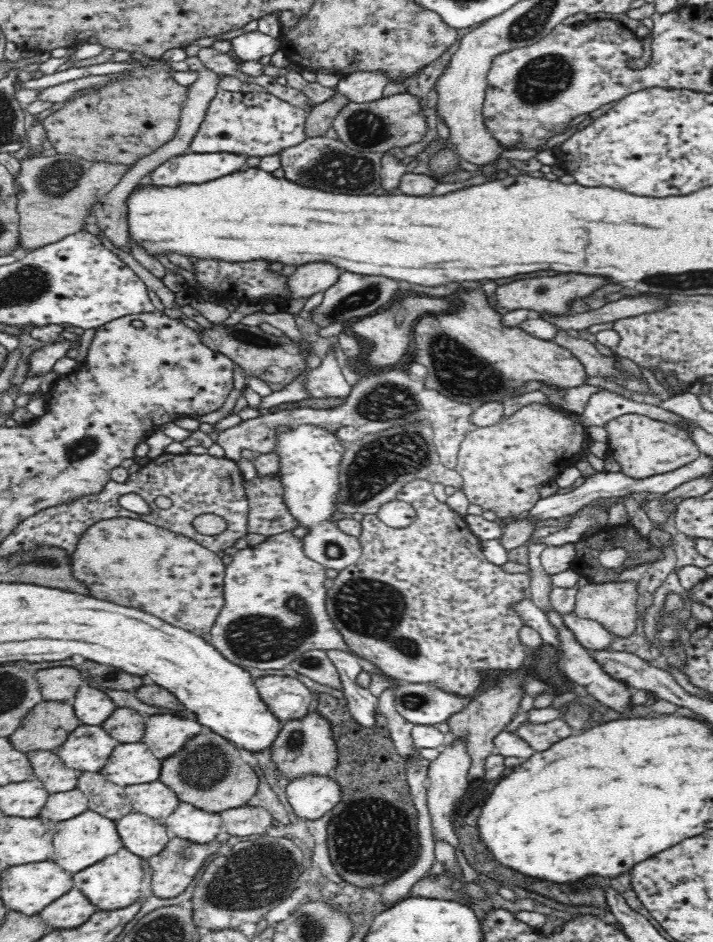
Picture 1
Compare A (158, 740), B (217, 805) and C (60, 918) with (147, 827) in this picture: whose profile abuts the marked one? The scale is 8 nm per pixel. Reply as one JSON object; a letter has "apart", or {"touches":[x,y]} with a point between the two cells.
{"A":"apart","B":"apart","C":"apart"}

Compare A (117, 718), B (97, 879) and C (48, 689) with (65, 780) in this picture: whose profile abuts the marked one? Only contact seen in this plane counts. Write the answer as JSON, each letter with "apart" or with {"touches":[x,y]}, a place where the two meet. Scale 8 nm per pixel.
{"A":"apart","B":"apart","C":"apart"}

